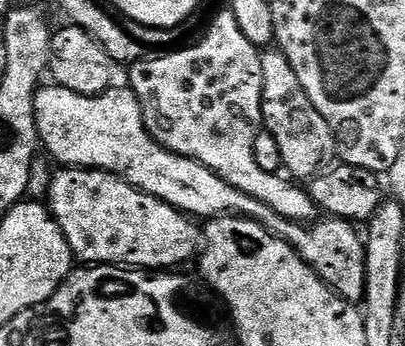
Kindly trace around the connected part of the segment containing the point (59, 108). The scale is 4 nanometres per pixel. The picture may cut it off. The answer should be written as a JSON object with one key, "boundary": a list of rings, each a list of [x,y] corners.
{"boundary":[[[57,84],[49,85],[43,85],[39,89],[34,101],[34,111],[36,112],[36,124],[41,145],[51,154],[49,157],[55,163],[58,161],[59,167],[79,166],[81,170],[103,170],[109,174],[115,174],[118,178],[135,186],[137,190],[164,200],[168,205],[174,206],[194,220],[199,220],[198,218],[209,220],[227,216],[250,218],[253,222],[259,222],[264,229],[275,234],[277,238],[284,239],[329,284],[334,293],[339,294],[341,298],[351,304],[363,301],[366,292],[366,251],[359,231],[357,234],[354,231],[357,229],[351,223],[341,220],[318,220],[310,225],[288,220],[284,216],[272,212],[272,208],[268,208],[268,204],[240,192],[240,188],[232,188],[232,184],[228,184],[223,178],[216,176],[204,164],[174,154],[168,148],[164,148],[148,132],[138,97],[129,88],[123,88],[123,90],[111,88],[102,94],[88,96],[81,95],[80,92],[69,91],[68,88]]]}

